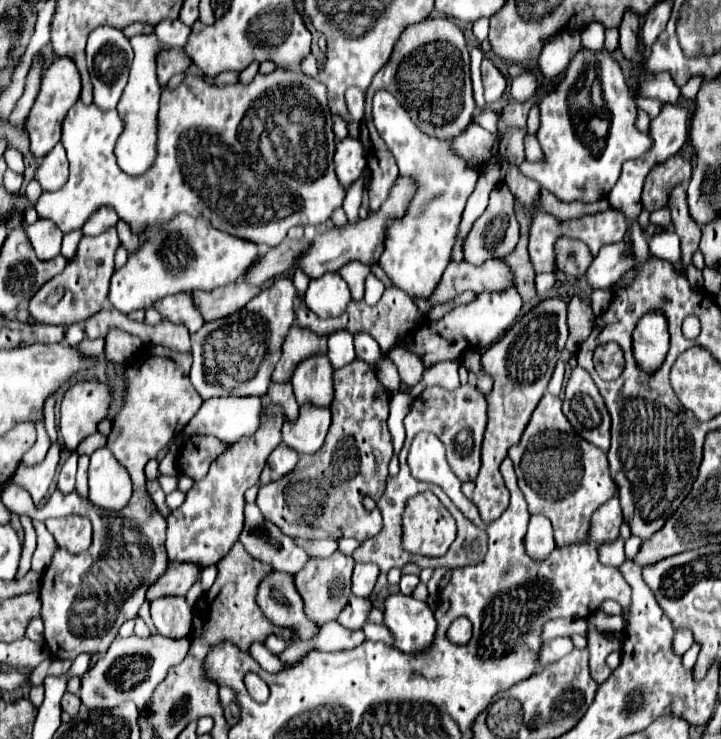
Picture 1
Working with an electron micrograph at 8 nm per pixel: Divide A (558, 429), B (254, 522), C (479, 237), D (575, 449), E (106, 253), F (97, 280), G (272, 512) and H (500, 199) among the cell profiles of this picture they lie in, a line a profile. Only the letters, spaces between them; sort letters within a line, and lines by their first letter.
A D
B
C H
E F
G

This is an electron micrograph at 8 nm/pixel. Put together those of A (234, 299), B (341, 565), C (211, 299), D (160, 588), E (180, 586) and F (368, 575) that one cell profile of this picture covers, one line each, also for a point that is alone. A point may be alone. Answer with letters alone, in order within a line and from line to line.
A C
B
D E
F

